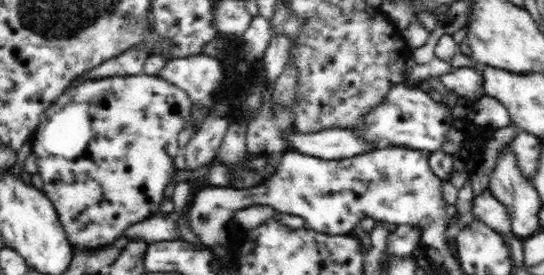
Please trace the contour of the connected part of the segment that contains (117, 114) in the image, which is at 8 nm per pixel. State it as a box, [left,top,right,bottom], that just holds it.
[31,74,194,252]

